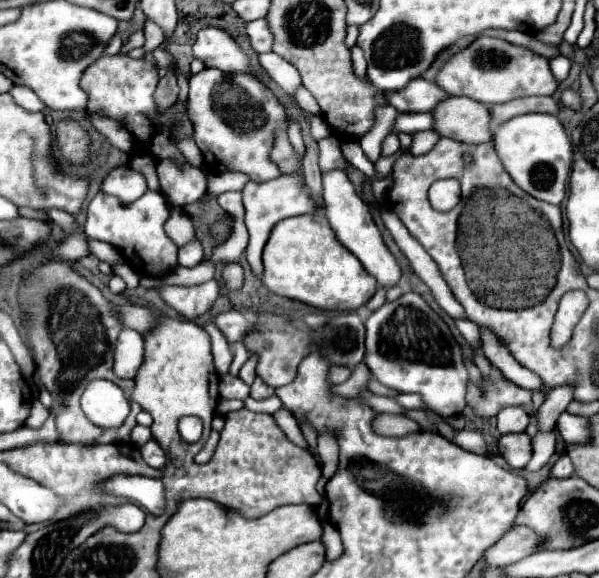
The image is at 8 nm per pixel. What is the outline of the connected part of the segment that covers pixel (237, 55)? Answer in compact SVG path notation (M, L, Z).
M202 28L196 34L194 58L200 58L208 68L218 68L222 72L248 72L250 58L240 48L240 44L222 28Z

